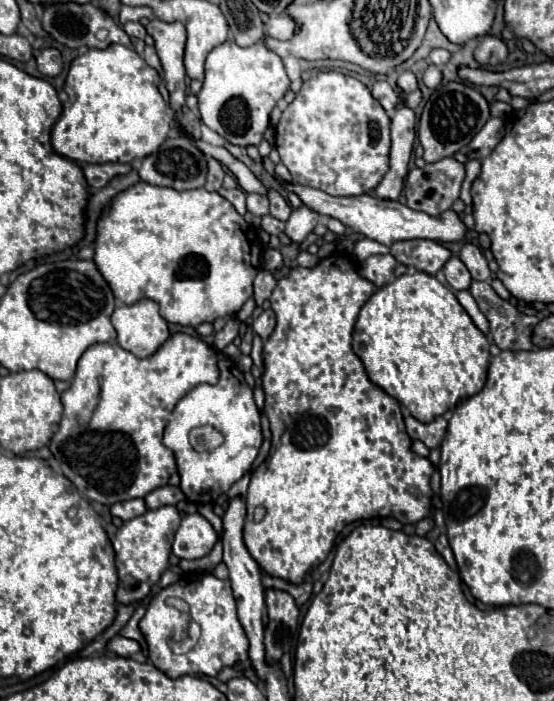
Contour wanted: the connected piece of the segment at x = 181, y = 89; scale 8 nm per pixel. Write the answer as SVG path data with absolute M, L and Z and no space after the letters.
M153 18L147 24L147 32L155 40L155 50L161 60L163 72L165 72L165 86L169 90L169 104L173 110L179 110L185 104L185 42L187 42L187 30L179 22L163 22L159 18Z

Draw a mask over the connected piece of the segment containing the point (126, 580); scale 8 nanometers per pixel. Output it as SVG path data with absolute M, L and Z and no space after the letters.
M163 506L159 510L147 510L143 516L137 516L135 520L127 520L119 532L117 540L121 546L115 554L117 574L119 574L119 588L117 588L117 600L121 604L131 604L141 598L145 598L151 588L159 582L161 574L169 566L171 556L171 540L175 532L175 524L179 526L181 516L175 506Z

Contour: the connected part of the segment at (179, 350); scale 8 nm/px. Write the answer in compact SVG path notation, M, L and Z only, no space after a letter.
M173 334L173 336L171 336L153 356L149 356L149 358L137 358L137 356L133 356L131 352L123 350L119 344L113 344L113 342L111 342L111 344L93 344L93 346L87 348L85 354L79 358L79 362L77 362L77 372L75 372L75 378L73 378L69 390L65 390L65 392L61 394L61 402L63 402L65 412L63 412L63 420L61 420L61 424L59 424L59 430L53 434L51 446L49 446L51 452L53 452L53 456L55 456L55 460L57 460L59 466L61 466L61 472L63 472L63 474L75 484L75 488L77 488L79 492L83 492L89 500L99 502L99 504L107 504L107 506L111 506L111 504L115 504L115 502L123 502L123 500L143 498L143 496L147 496L151 490L165 486L165 484L169 482L169 476L177 470L173 452L171 452L169 448L165 448L163 442L161 442L163 430L165 430L165 426L167 426L167 422L169 422L169 418L171 418L171 412L173 412L175 404L177 404L191 388L195 388L197 384L203 384L203 382L215 384L217 378L219 378L217 352L215 352L211 346L207 346L207 344L205 344L201 338L197 338L197 336Z

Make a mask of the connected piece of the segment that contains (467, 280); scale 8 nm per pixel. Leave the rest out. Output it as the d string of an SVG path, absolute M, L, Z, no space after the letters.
M453 256L445 266L443 266L443 274L445 274L445 280L449 284L449 288L453 288L455 292L457 290L469 290L469 284L471 284L471 276L469 276L469 270L465 268L465 264Z

